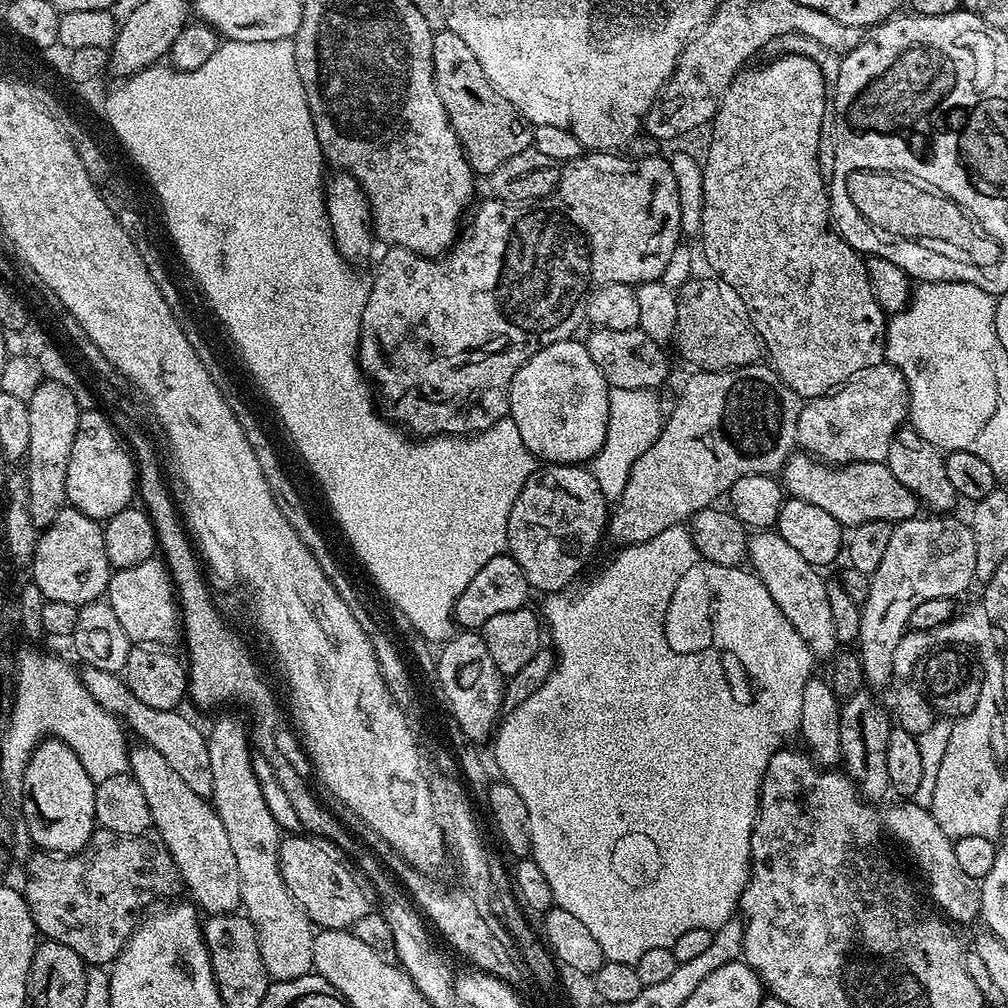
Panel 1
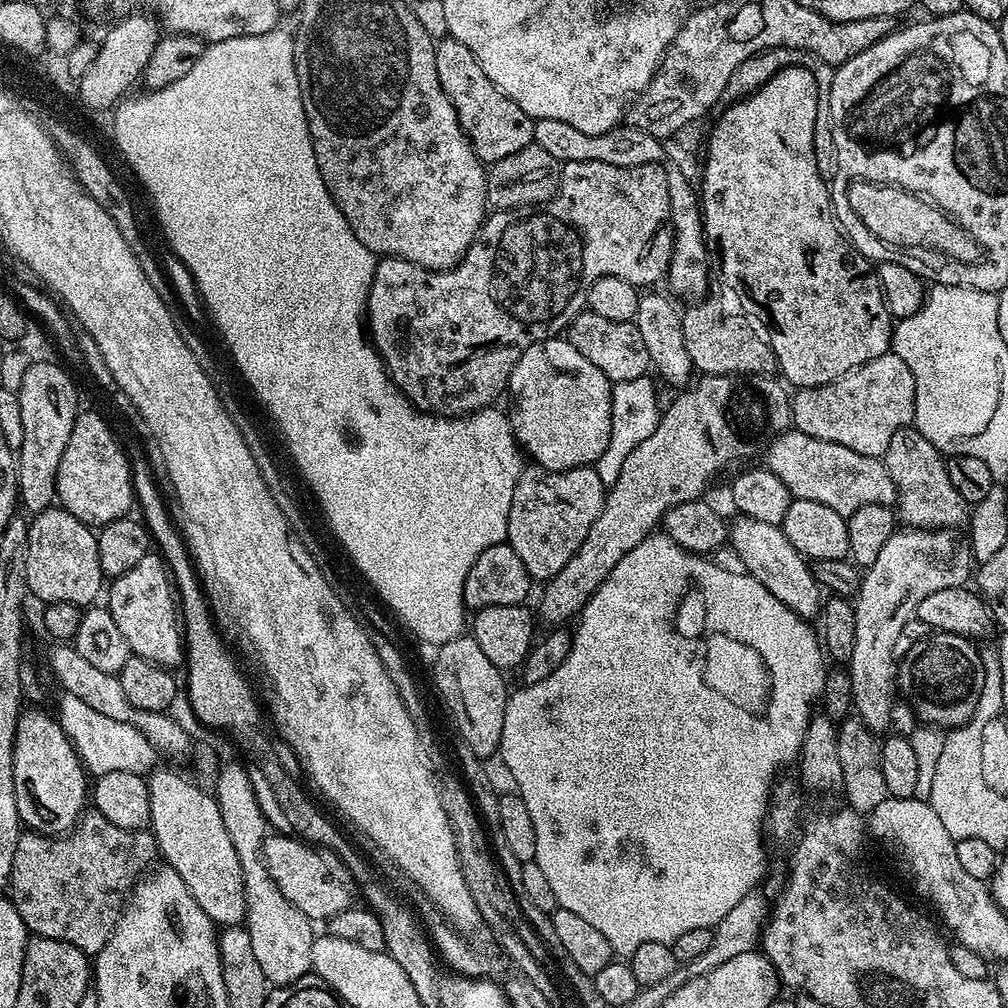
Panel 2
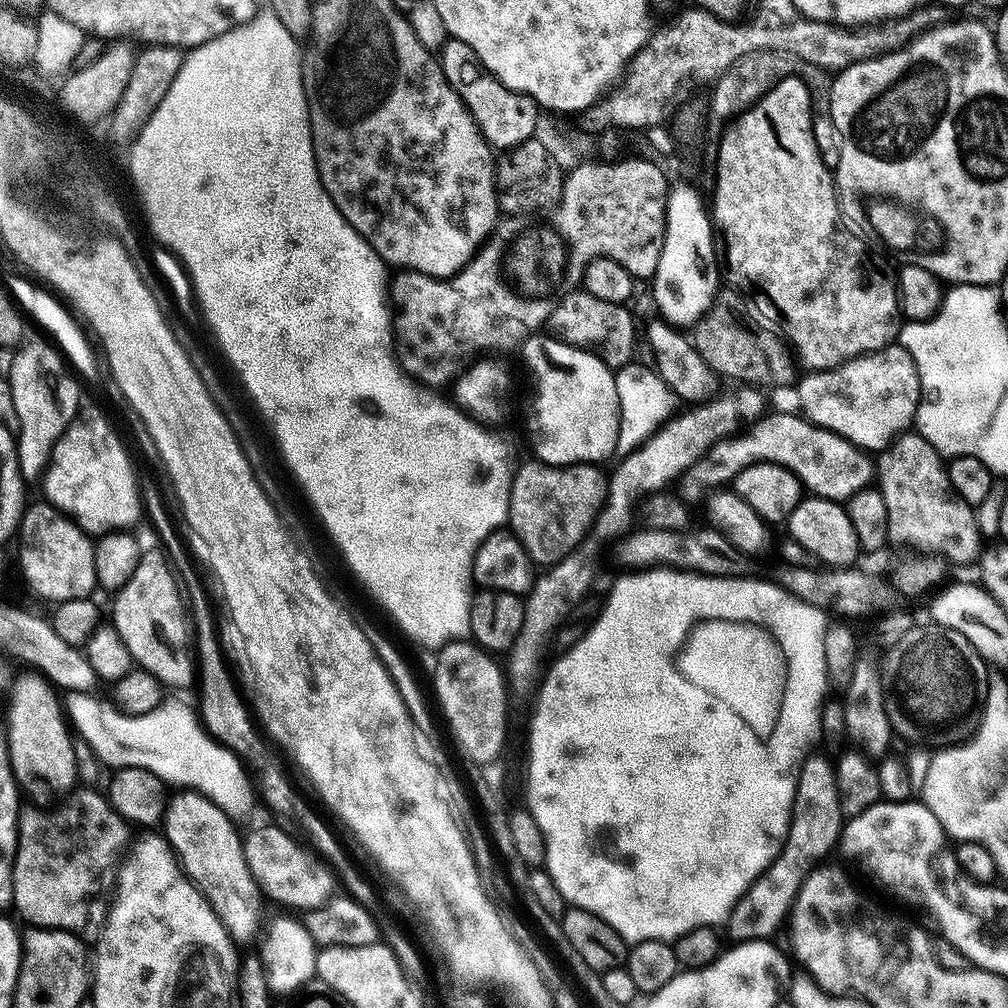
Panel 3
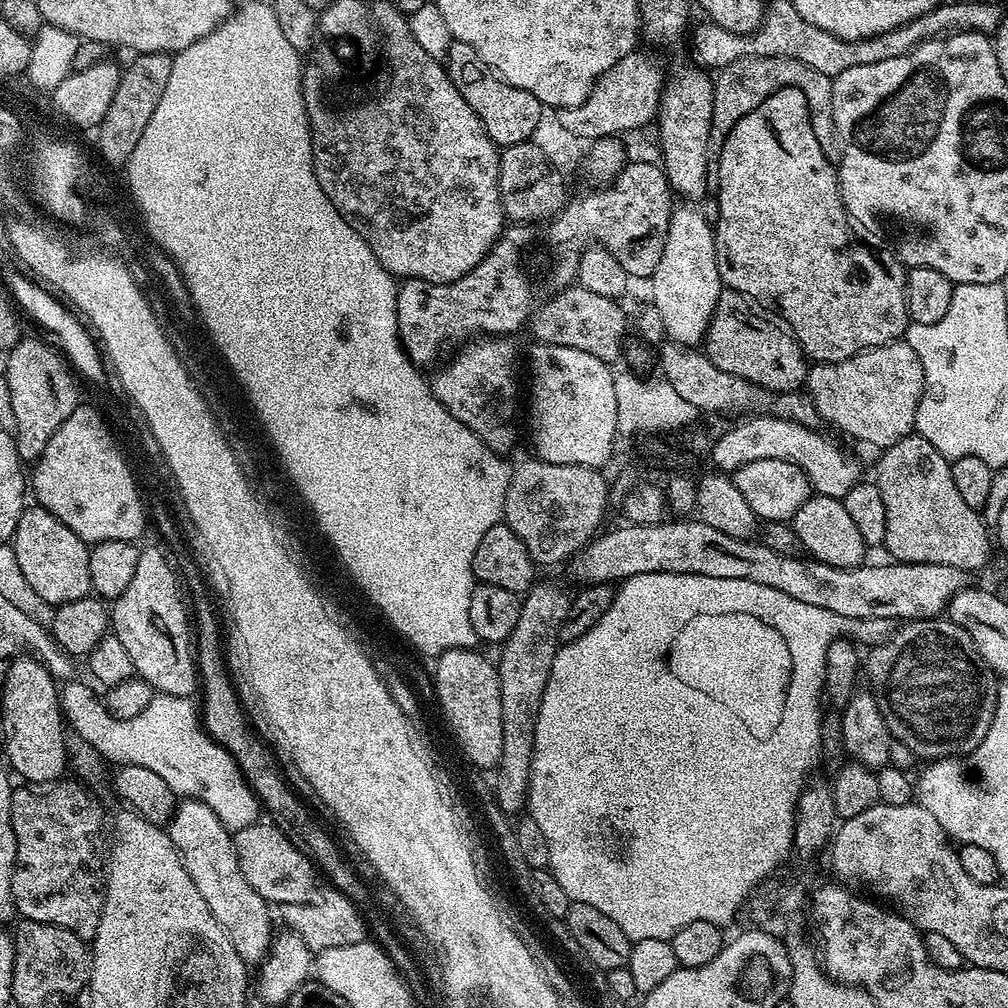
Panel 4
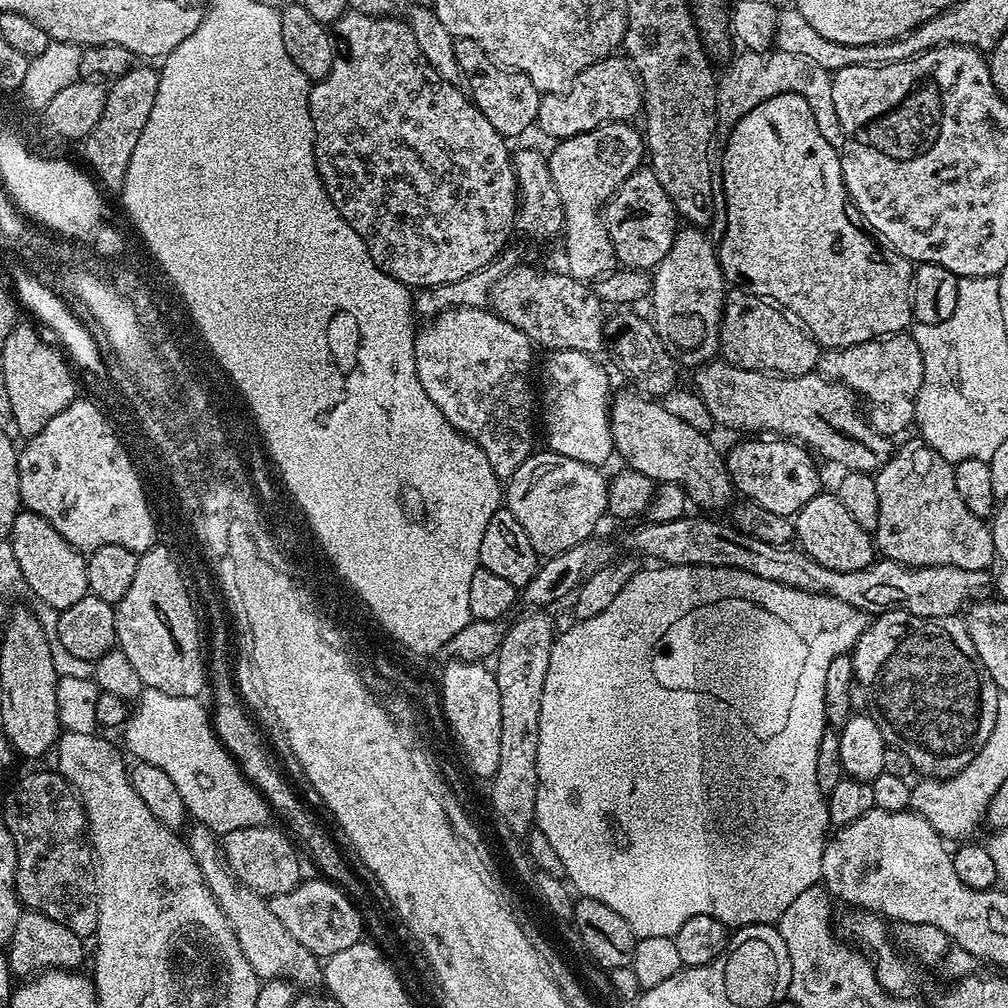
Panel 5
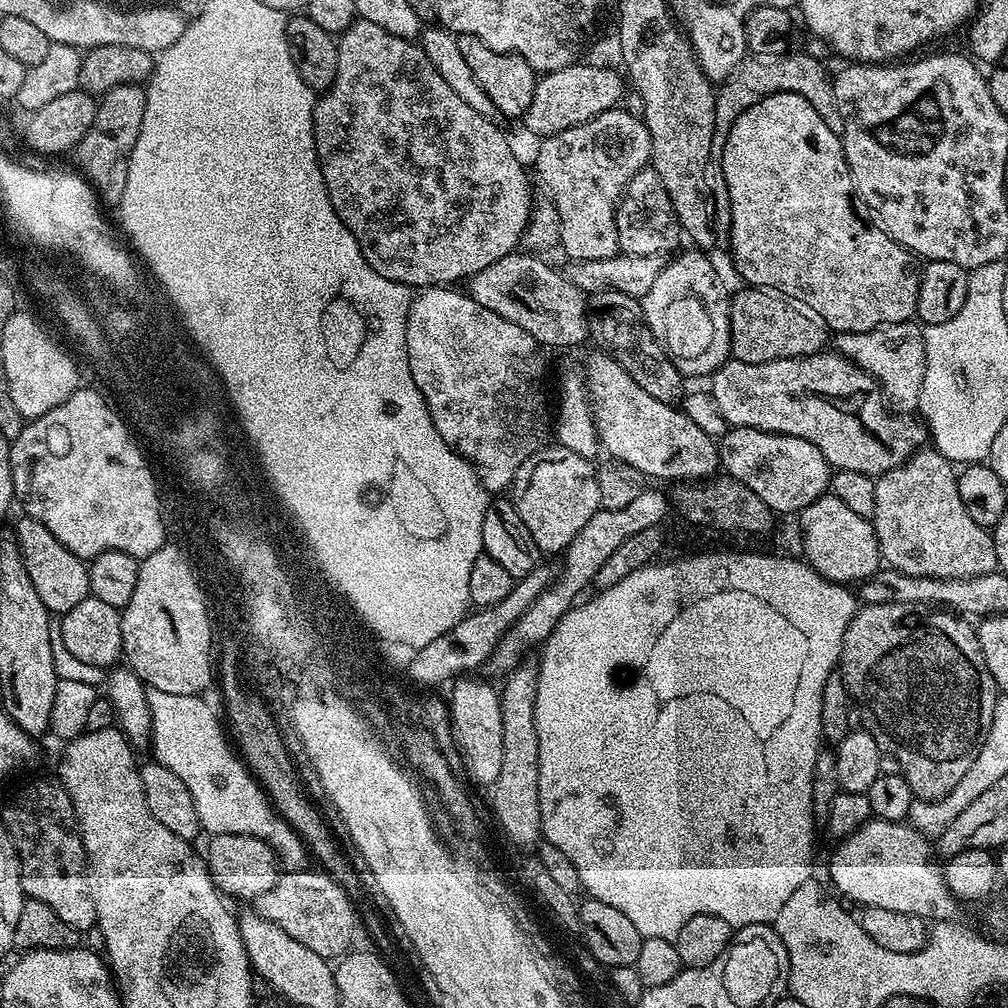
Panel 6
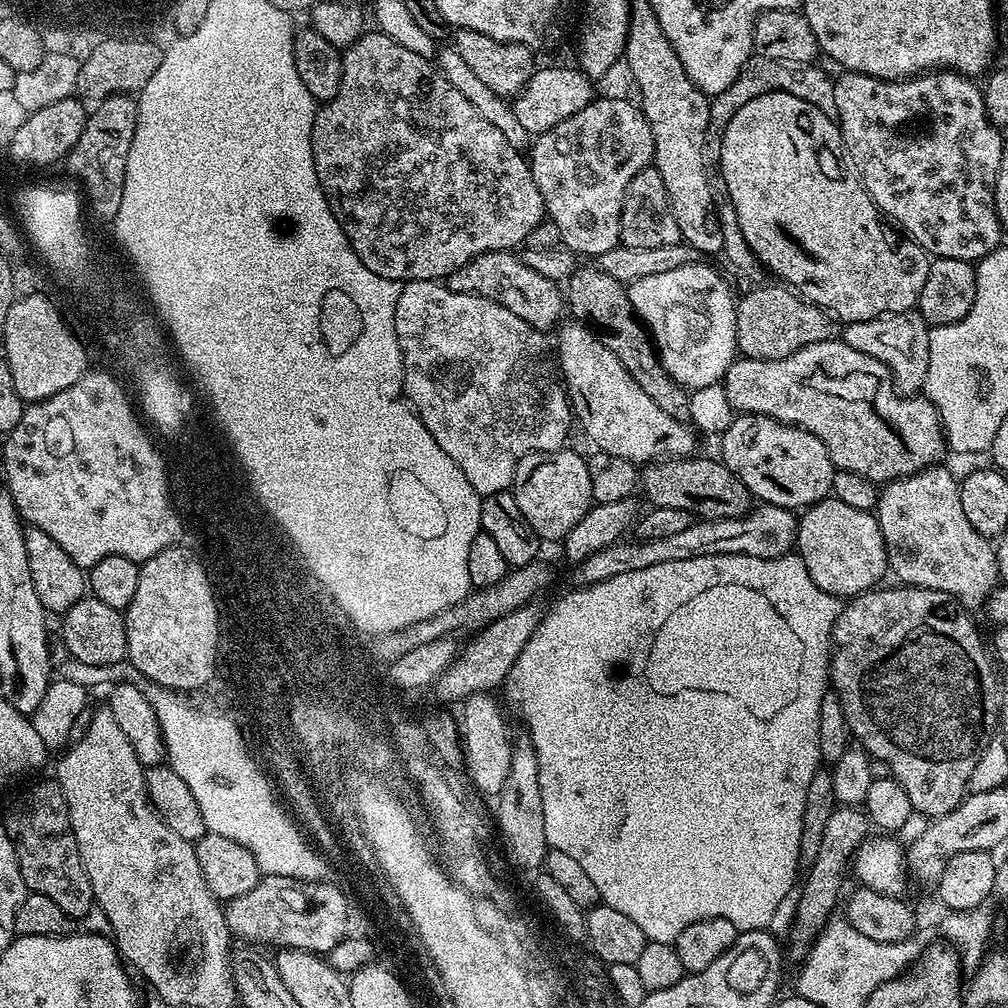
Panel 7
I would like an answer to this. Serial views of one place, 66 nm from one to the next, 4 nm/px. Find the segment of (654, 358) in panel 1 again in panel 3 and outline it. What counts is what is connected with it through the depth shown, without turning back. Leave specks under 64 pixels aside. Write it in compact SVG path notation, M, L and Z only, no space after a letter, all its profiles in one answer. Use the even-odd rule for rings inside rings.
M577 290L553 307L546 324L549 329L553 328L552 332L557 340L584 348L600 358L609 368L619 370L633 363L632 355L636 352L636 324L628 310L627 307L602 302L586 291Z

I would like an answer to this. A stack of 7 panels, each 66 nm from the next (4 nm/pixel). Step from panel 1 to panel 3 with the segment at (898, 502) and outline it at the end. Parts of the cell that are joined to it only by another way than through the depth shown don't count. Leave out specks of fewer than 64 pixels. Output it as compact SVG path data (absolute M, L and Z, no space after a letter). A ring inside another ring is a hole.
M780 412L777 416L765 414L753 423L756 425L749 432L746 430L733 435L709 449L696 467L697 473L704 475L704 480L709 485L705 487L703 478L695 476L695 471L686 472L676 490L680 501L689 506L694 506L698 501L701 503L708 488L716 490L727 485L724 484L727 480L728 483L735 481L738 473L751 464L782 466L797 476L811 495L820 496L823 500L846 502L873 483L874 460L869 453L856 448L849 440L830 430L809 423L803 415L795 415L791 416L788 412Z

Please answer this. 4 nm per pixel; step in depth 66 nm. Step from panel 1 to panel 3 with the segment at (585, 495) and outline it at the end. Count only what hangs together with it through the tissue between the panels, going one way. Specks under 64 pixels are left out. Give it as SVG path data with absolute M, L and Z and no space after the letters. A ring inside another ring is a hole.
M531 462L532 464L524 464L515 469L512 477L512 489L510 490L510 506L508 507L508 522L507 527L510 529L513 536L520 540L520 545L528 552L528 557L532 559L533 565L536 566L551 566L557 564L564 556L569 556L571 552L583 542L584 537L592 531L592 523L596 521L596 515L599 514L600 508L604 505L604 494L606 491L606 476L605 473L600 473L600 468L595 464L575 464L572 467L552 467L548 464L539 462Z

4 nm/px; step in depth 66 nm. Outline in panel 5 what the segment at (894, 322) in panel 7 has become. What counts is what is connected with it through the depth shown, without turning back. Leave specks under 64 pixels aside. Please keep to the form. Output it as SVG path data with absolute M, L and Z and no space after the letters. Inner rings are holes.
M907 331L881 336L878 340L862 342L858 346L825 351L820 357L818 371L830 380L839 380L856 393L866 405L866 419L876 432L896 438L899 432L913 427L924 367L918 342Z

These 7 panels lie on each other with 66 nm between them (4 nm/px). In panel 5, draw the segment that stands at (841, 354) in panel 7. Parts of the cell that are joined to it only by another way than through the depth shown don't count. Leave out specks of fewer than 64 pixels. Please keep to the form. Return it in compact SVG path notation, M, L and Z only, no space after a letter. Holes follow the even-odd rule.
M713 358L707 364L697 367L696 385L694 391L697 396L702 398L702 402L706 402L706 410L710 410L713 421L717 425L720 424L724 428L737 428L738 431L744 432L740 434L779 434L784 438L791 438L793 441L799 442L807 446L817 457L825 456L828 460L833 460L836 464L841 464L841 469L850 472L870 472L875 473L892 457L894 444L887 436L883 436L880 432L872 429L872 425L868 423L865 413L862 411L861 405L858 403L858 397L852 389L840 383L839 380L830 380L826 376L820 375L819 371L807 372L801 376L777 376L771 372L755 372L754 370L742 370L738 366L728 364L722 359Z

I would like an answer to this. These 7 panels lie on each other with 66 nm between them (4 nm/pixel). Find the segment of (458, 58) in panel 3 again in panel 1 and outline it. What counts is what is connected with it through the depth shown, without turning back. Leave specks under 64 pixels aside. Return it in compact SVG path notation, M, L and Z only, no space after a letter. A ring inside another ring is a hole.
M476 80L476 92L456 92L446 110L473 173L487 174L498 170L506 158L522 154L522 150L532 147L533 125L520 115L513 104L502 98L494 85L484 92L484 88L480 88L480 80Z

